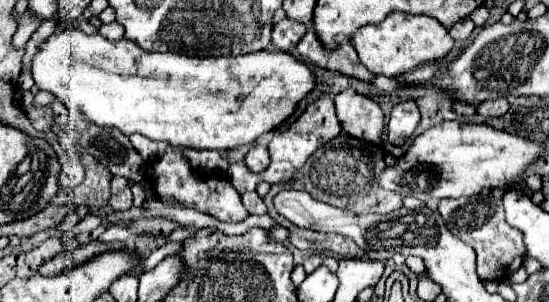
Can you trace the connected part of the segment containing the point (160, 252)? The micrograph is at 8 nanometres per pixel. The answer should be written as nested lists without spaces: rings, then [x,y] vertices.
[[[168,242],[166,246],[162,246],[162,248],[156,248],[148,258],[144,258],[144,262],[142,262],[142,266],[144,266],[144,272],[148,272],[150,268],[156,268],[168,254],[172,254],[172,252],[176,252],[176,250],[180,250],[180,246],[182,244],[178,244],[178,242]]]

